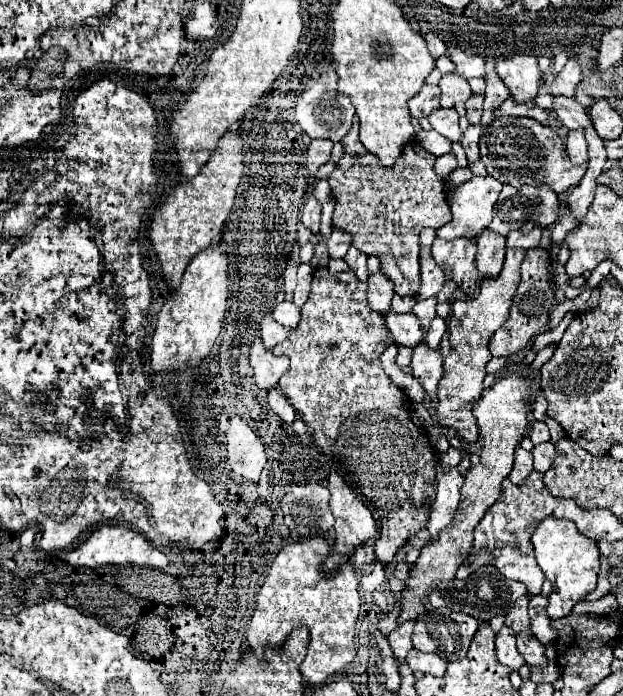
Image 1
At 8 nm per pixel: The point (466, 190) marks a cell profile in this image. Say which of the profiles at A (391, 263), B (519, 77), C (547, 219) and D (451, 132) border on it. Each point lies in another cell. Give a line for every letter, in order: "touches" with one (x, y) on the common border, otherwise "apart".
A: touches (450, 214)
B: apart
C: touches (493, 206)
D: apart

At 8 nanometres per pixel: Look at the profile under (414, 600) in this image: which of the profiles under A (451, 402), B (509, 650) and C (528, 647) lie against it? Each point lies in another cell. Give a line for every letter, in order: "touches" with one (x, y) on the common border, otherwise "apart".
A: touches (473, 410)
B: apart
C: apart

